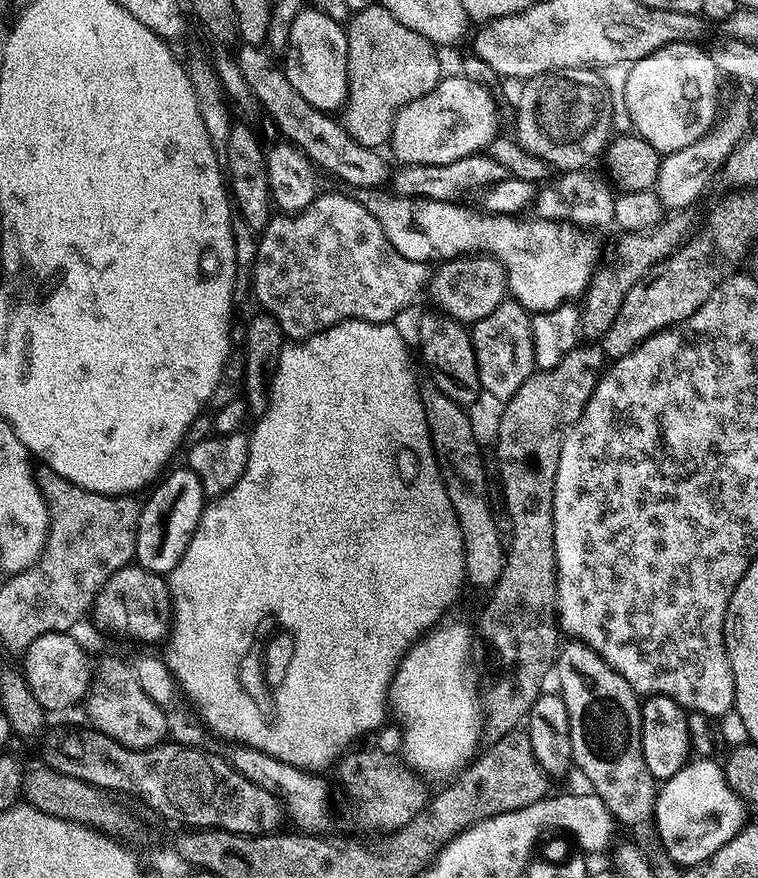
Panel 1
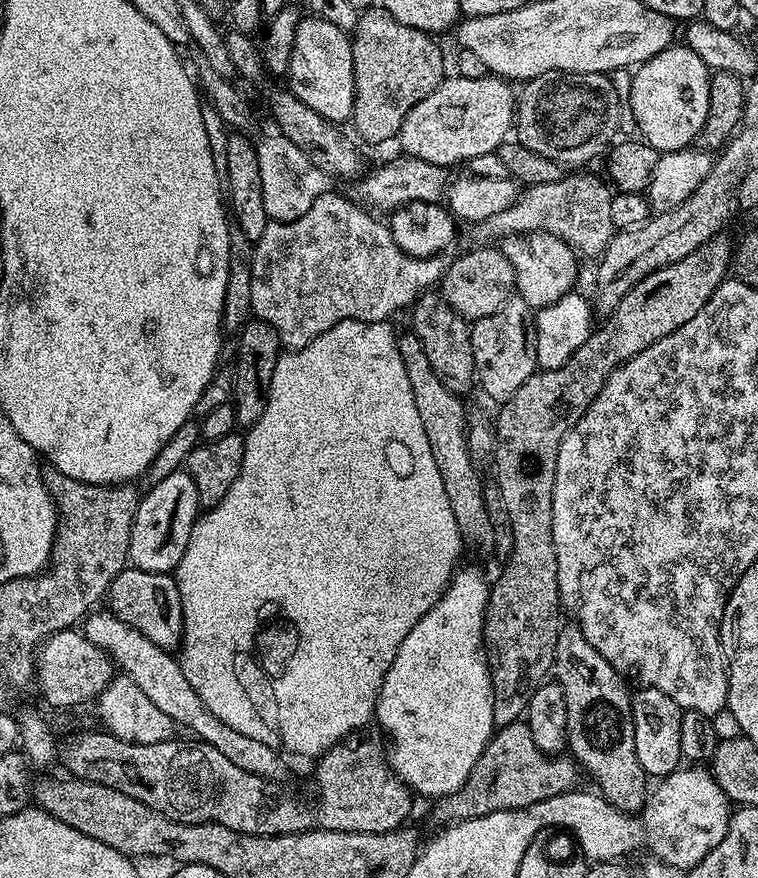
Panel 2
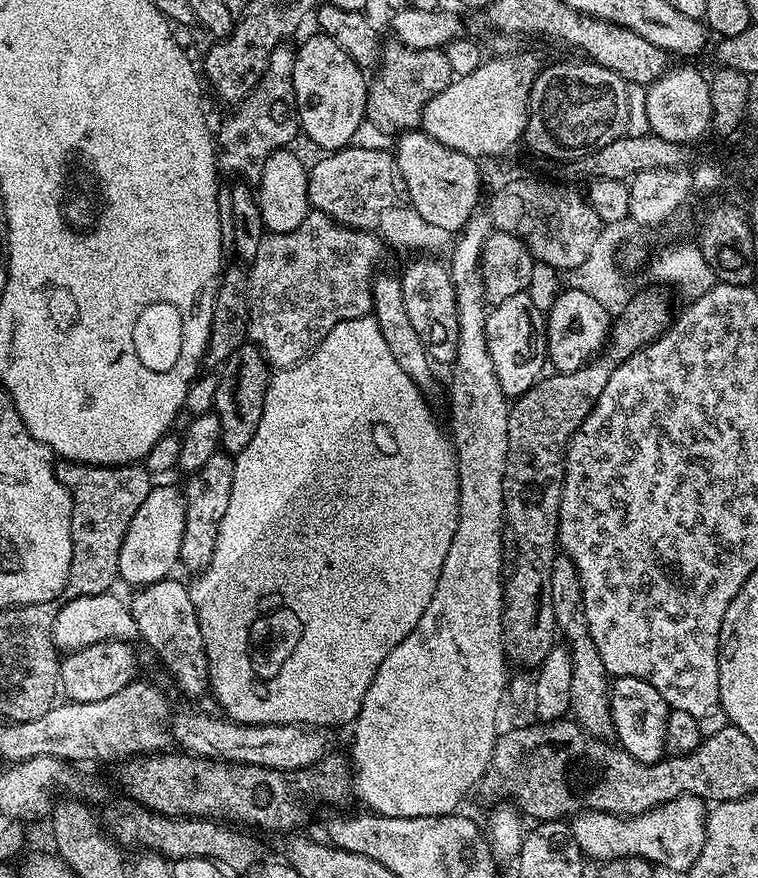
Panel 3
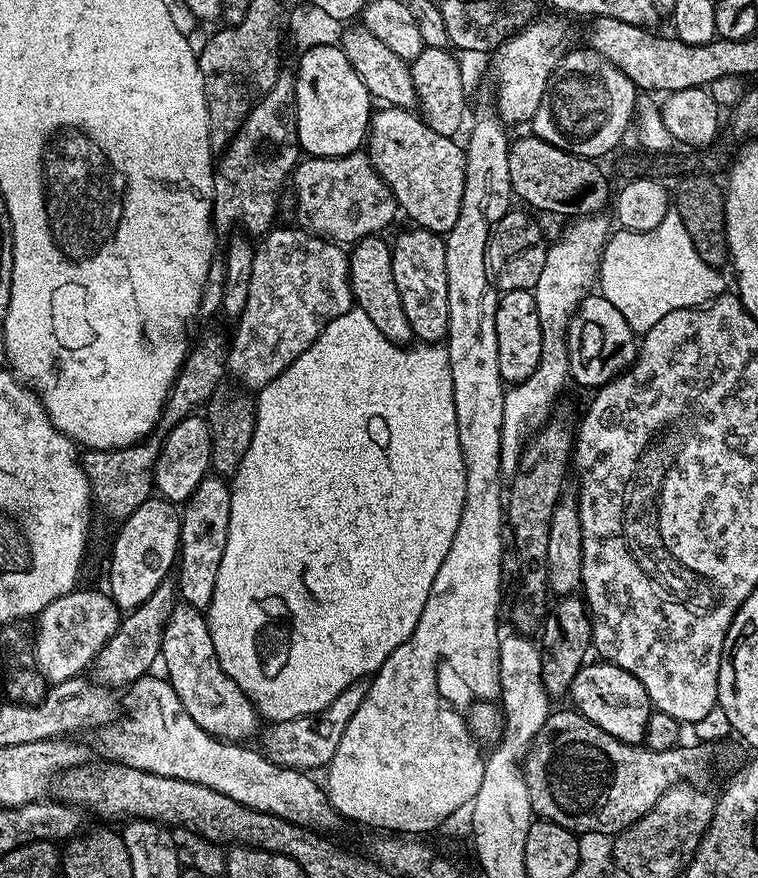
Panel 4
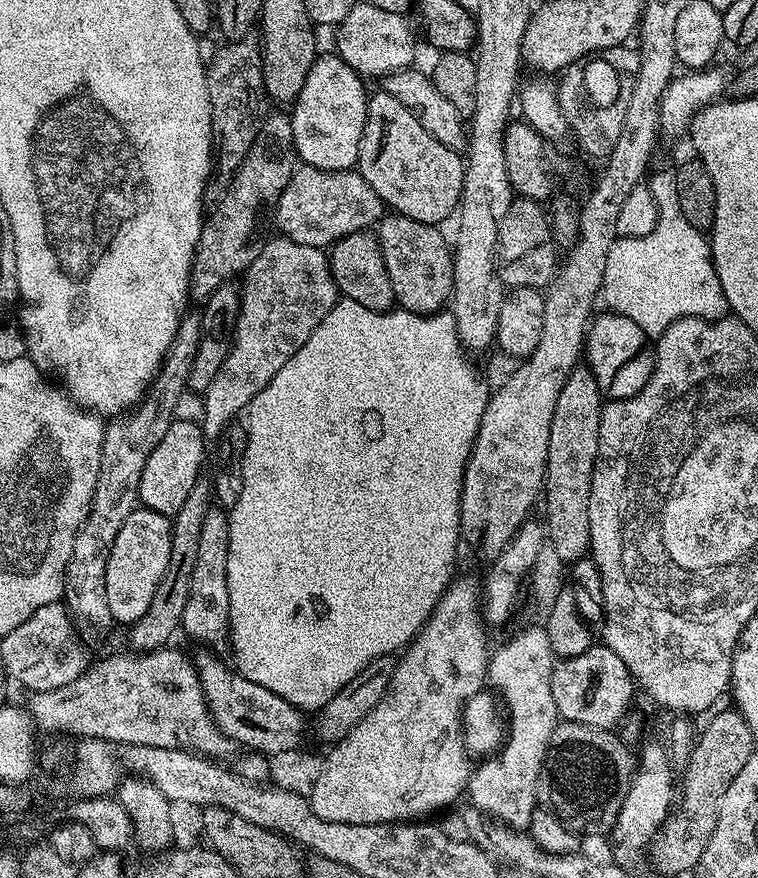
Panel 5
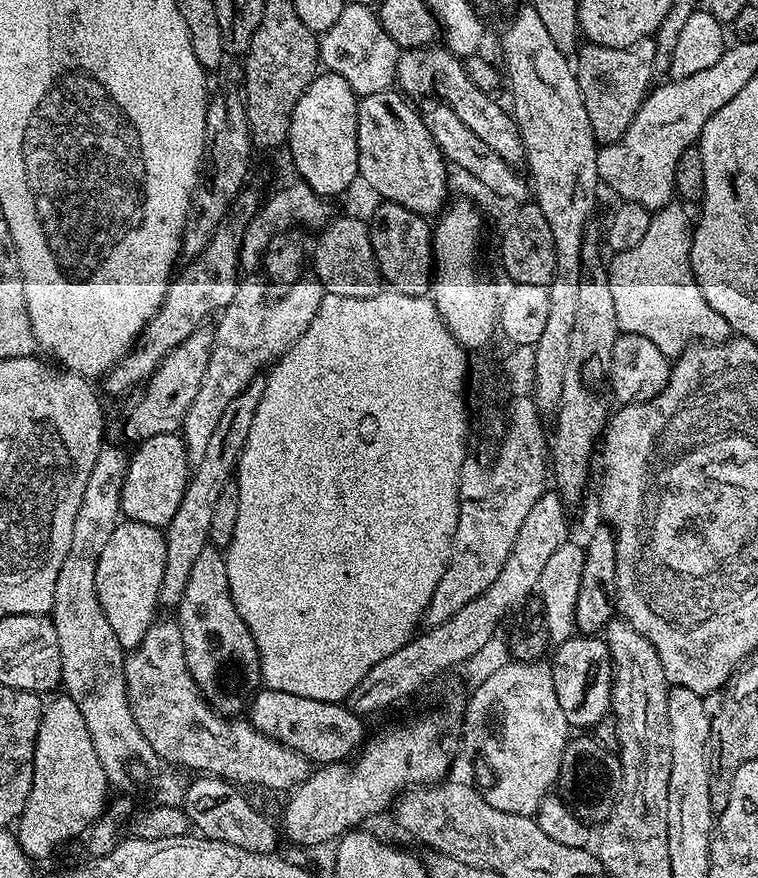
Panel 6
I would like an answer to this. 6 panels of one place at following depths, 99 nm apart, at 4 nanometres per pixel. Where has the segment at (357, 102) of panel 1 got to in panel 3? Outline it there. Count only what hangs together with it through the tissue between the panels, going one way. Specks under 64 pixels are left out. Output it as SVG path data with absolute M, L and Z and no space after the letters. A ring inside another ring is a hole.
M399 42L385 43L380 53L376 77L368 80L368 97L364 111L367 123L384 132L403 133L419 125L426 102L451 84L454 75L446 54L439 48L416 50Z

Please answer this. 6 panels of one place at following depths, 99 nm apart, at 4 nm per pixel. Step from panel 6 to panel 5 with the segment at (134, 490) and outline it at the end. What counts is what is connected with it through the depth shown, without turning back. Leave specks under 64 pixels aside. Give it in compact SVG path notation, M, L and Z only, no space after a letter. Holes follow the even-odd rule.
M176 418L162 437L162 442L155 447L150 458L146 459L141 472L139 503L145 508L154 510L166 517L175 516L194 486L201 483L200 471L204 468L204 443L206 437L203 427L192 420Z

